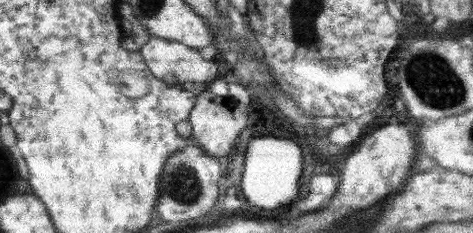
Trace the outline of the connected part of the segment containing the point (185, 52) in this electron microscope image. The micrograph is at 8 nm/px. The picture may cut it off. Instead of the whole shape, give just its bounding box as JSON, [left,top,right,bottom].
[139,37,218,86]

